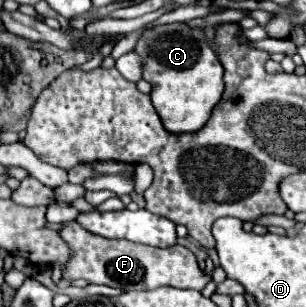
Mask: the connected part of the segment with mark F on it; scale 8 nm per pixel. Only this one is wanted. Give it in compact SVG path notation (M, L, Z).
M76 221L66 223L60 235L64 235L64 241L68 241L70 249L74 251L74 257L64 271L64 279L68 281L86 279L88 283L108 285L122 291L128 291L128 289L144 291L144 289L156 289L162 285L200 291L210 281L210 277L200 271L194 253L182 245L174 245L172 249L156 249L148 245L136 245L130 241L96 237L94 233L88 233L84 227L80 227Z

